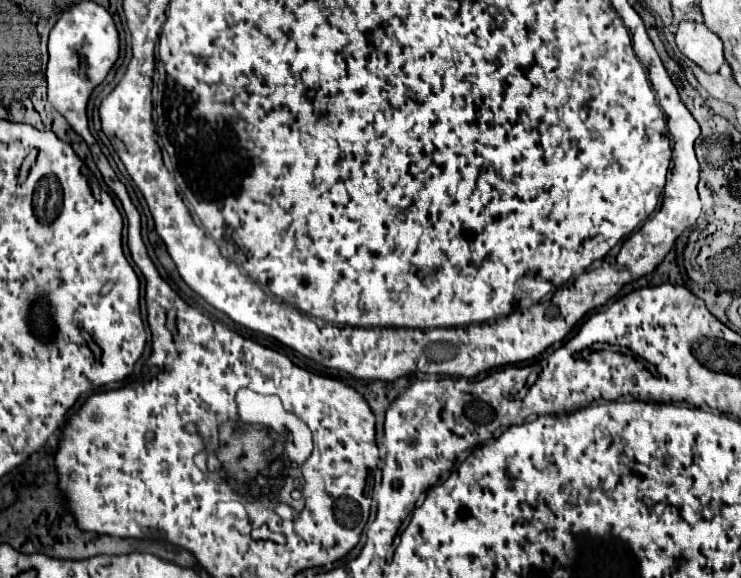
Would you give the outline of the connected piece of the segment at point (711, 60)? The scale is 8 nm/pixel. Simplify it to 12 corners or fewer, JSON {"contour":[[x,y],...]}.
{"contour":[[681,21],[679,51],[707,73],[725,61],[721,39],[703,23]]}

